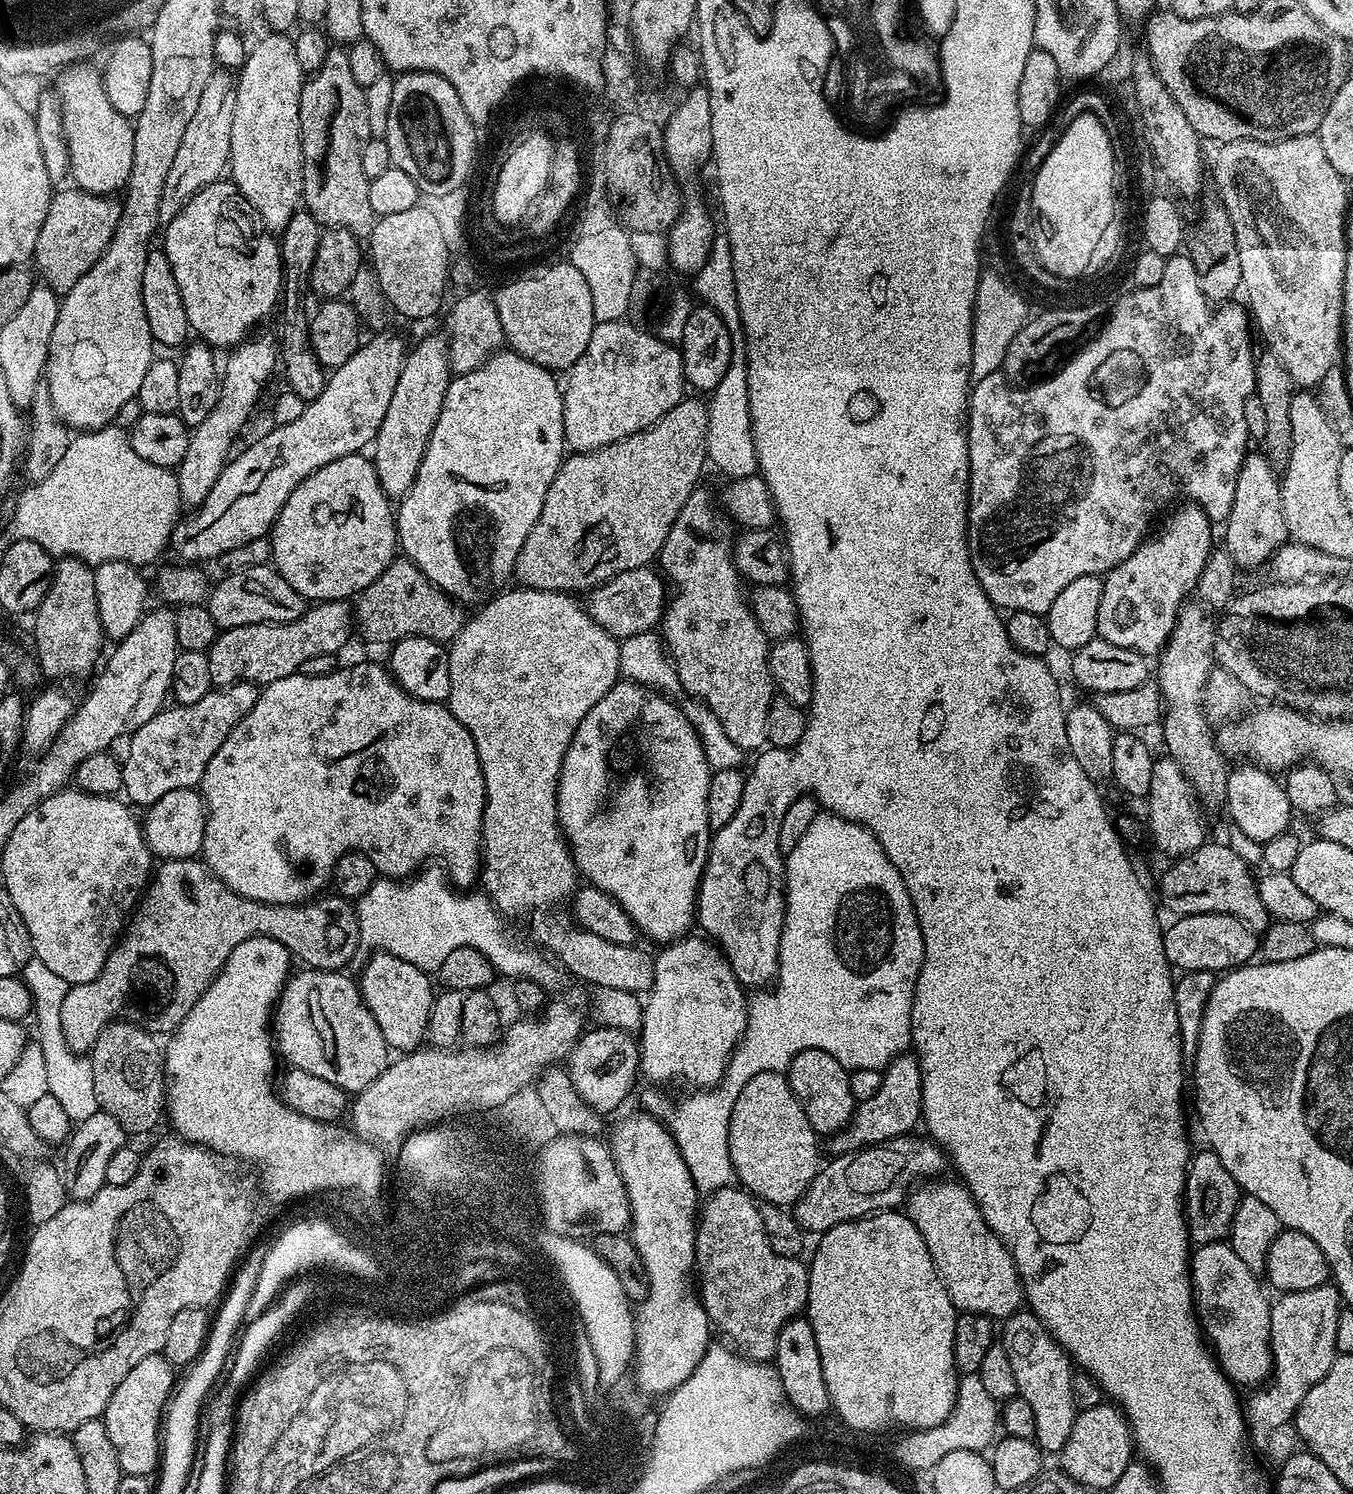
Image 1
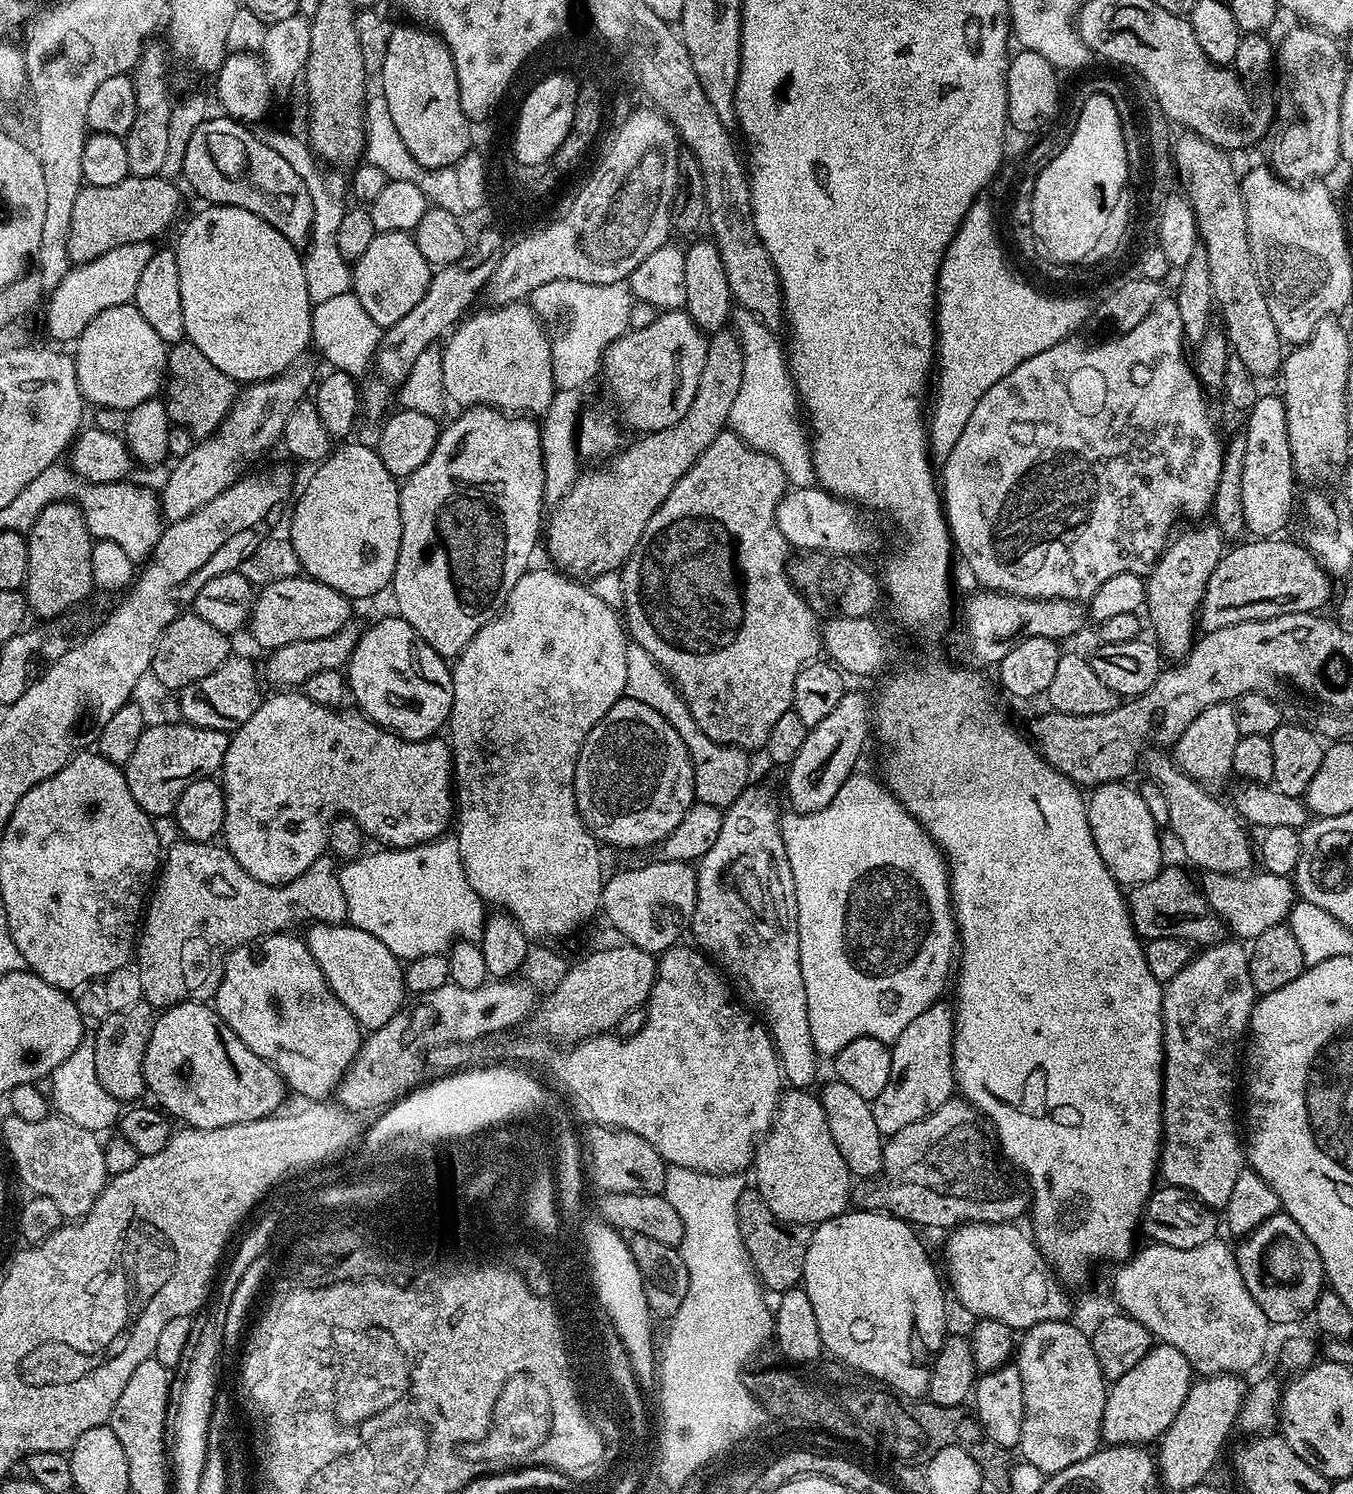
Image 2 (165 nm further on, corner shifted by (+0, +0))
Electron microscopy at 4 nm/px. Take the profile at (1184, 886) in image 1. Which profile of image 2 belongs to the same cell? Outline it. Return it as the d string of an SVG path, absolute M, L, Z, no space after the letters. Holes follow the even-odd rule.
M1164 866L1156 878L1133 887L1127 893L1128 914L1137 937L1145 941L1154 938L1178 938L1196 946L1223 944L1229 939L1228 925L1206 902L1201 885L1196 884L1180 868Z

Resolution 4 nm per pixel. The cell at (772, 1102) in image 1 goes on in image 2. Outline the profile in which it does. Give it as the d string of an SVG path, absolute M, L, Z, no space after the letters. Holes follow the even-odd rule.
M789 1087L781 1095L776 1104L776 1113L772 1116L772 1125L760 1137L752 1153L750 1172L756 1175L756 1191L782 1222L815 1226L849 1211L848 1195L852 1192L854 1177L842 1154L838 1154L834 1138L830 1138L830 1126L826 1126L826 1114L819 1099L810 1093L803 1088Z

